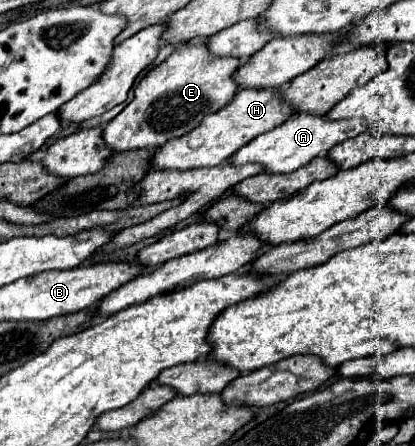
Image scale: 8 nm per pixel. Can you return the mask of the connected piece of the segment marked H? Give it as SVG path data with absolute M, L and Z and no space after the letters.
M238 90L228 106L208 114L194 130L186 132L184 136L172 138L160 146L150 160L150 170L192 170L218 166L238 148L280 126L286 118L290 116L286 116L286 108L278 104L278 90Z

